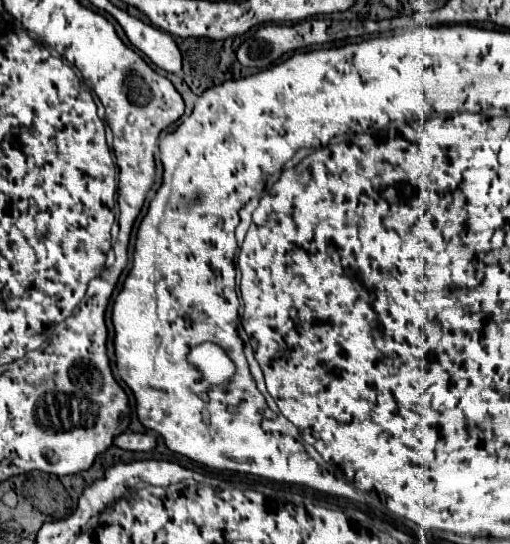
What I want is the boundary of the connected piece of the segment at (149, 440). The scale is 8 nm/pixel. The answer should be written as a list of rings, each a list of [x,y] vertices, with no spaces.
[[[125,432],[119,438],[115,438],[115,446],[131,452],[149,452],[157,446],[157,438],[151,434],[135,434],[135,432]]]

